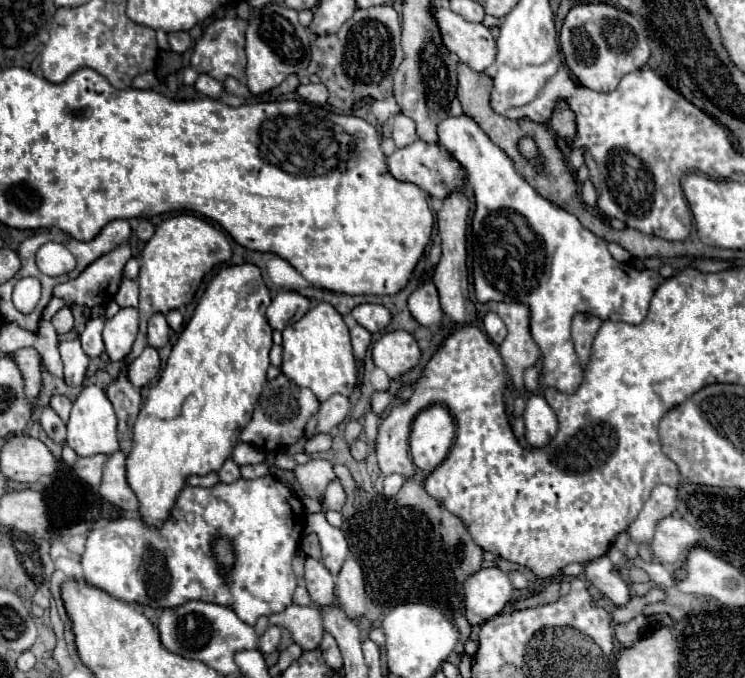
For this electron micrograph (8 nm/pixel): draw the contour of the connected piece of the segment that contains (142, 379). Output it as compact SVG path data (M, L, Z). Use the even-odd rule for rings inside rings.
M145 347L143 353L129 365L127 377L135 389L141 389L159 375L159 369L161 369L161 361L157 349Z

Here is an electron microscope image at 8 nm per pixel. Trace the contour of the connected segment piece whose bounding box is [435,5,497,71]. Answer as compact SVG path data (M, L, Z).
M435 5L435 19L443 31L445 47L473 71L485 71L495 63L497 43L483 23L471 23L447 7Z

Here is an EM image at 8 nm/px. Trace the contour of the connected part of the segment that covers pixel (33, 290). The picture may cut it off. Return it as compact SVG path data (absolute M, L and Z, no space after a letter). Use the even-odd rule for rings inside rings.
M35 277L19 279L13 289L12 301L17 311L29 315L39 301L39 280Z

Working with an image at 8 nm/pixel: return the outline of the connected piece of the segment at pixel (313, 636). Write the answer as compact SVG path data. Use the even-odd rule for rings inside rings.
M287 607L287 611L279 613L279 615L271 615L269 617L271 625L277 627L285 627L293 641L297 645L301 645L301 649L311 651L317 649L321 643L321 637L325 633L323 629L323 617L321 611L317 607Z

